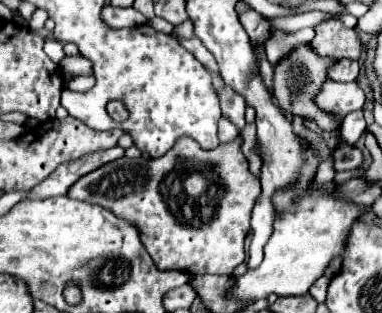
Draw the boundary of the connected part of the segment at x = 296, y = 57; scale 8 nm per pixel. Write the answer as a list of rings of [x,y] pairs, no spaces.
[[[303,45],[297,51],[293,51],[285,61],[281,61],[281,65],[275,67],[275,83],[273,83],[275,97],[279,99],[279,105],[283,111],[297,115],[297,117],[313,119],[323,131],[335,131],[337,123],[333,121],[331,115],[325,115],[325,113],[321,113],[321,109],[317,109],[317,105],[313,103],[313,93],[317,93],[321,83],[327,79],[325,69],[331,63],[333,63],[333,59],[319,57],[309,49],[309,45]]]

